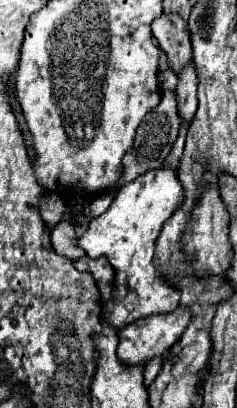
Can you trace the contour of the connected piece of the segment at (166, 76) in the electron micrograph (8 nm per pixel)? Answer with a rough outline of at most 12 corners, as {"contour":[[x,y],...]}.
{"contour":[[171,70],[158,73],[160,89],[175,90],[177,76]]}

